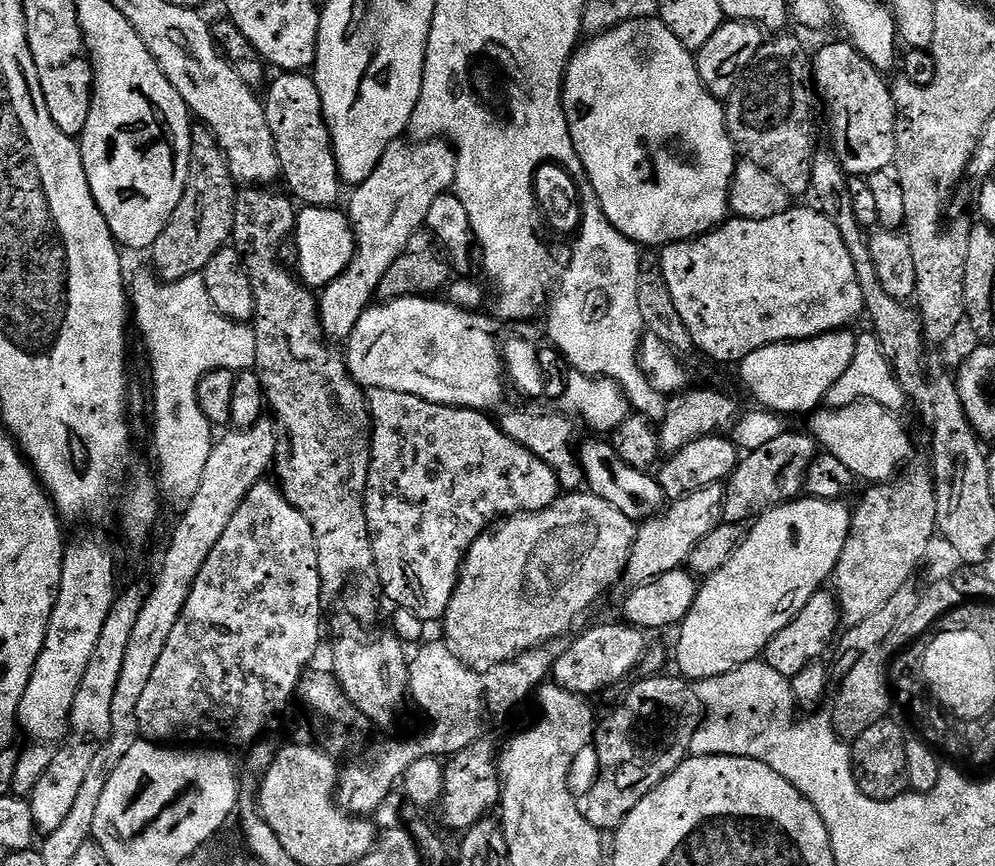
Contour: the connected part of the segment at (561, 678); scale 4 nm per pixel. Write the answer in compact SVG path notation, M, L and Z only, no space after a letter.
M627 622L596 624L588 628L573 644L564 649L562 658L554 662L551 679L560 687L579 696L595 697L595 692L624 680L641 667L646 651L645 633Z

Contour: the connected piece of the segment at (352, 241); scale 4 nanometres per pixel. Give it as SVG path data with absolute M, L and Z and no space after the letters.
M304 206L299 209L296 218L294 245L296 244L296 264L300 267L298 276L313 290L322 290L330 282L334 282L334 278L341 276L351 266L356 253L356 235L352 222L338 209L336 206Z

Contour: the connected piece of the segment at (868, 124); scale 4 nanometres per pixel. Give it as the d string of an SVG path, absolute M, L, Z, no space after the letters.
M843 42L844 44L824 44L811 57L810 63L812 66L812 78L814 81L815 91L818 93L819 99L828 107L828 116L832 119L832 144L830 144L831 151L836 153L838 162L852 178L866 178L870 174L874 174L883 168L893 167L896 159L896 103L892 97L892 89L889 81L886 79L885 73L878 71L874 65L866 59L865 56L859 52L851 42Z

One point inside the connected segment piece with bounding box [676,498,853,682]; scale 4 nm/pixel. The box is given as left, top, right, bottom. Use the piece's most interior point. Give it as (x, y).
(789, 554)

